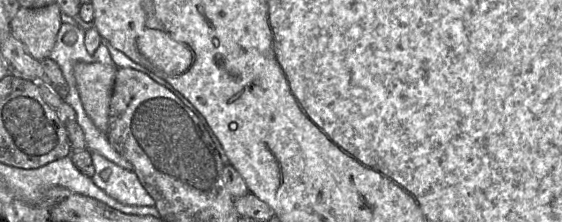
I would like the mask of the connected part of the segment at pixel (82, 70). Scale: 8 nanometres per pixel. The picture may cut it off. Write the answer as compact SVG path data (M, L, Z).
M77 62L73 67L76 87L85 112L94 125L107 133L110 101L117 72L115 64Z

